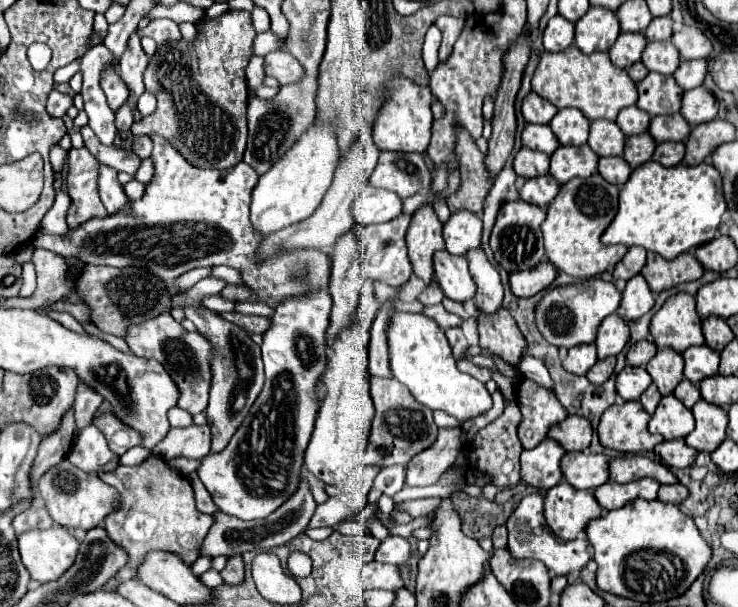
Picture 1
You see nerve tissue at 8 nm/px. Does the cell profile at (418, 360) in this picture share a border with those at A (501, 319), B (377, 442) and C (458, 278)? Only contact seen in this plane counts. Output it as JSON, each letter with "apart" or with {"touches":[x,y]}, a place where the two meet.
{"A":"apart","B":{"touches":[413,395]},"C":"apart"}

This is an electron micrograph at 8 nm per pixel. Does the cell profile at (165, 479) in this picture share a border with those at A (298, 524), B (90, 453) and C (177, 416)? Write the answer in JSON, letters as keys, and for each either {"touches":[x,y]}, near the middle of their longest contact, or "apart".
{"A":{"touches":[205,536]},"B":{"touches":[108,470]},"C":"apart"}

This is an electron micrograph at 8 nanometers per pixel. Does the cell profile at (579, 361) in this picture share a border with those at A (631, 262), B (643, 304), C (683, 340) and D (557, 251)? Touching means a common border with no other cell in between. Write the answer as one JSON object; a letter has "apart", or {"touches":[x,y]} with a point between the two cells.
{"A":"apart","B":"apart","C":"apart","D":"apart"}

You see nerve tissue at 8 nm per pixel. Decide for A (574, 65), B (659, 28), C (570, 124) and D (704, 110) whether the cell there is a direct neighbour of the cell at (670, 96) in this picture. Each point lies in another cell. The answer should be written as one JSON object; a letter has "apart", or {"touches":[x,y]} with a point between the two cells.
{"A":{"touches":[637,93]},"B":"apart","C":"apart","D":{"touches":[680,101]}}

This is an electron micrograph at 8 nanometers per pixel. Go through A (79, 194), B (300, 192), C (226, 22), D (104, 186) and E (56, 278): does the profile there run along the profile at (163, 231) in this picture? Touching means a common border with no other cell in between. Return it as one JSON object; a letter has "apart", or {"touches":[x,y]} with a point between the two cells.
{"A":{"touches":[88,219]},"B":{"touches":[248,211]},"C":{"touches":[190,160]},"D":{"touches":[120,209]},"E":{"touches":[54,253]}}

